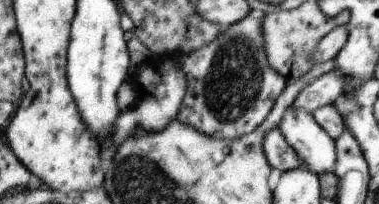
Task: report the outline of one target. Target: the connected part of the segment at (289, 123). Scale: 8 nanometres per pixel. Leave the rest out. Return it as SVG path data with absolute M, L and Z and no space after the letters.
M286 107L276 125L284 141L296 152L303 167L320 175L334 171L335 141L308 111Z

